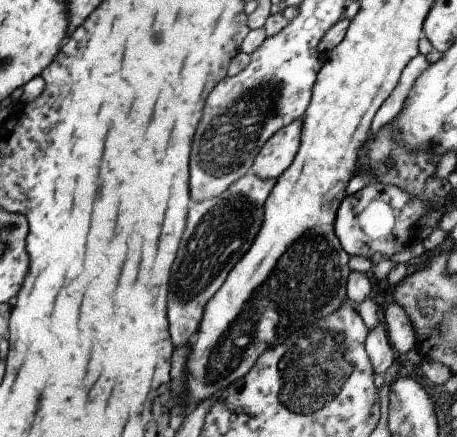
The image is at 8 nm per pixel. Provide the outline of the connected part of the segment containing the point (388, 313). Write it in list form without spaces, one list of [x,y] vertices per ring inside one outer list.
[[[390,303],[384,306],[381,317],[394,350],[399,356],[408,356],[409,350],[415,347],[415,332],[405,310],[399,304]]]

